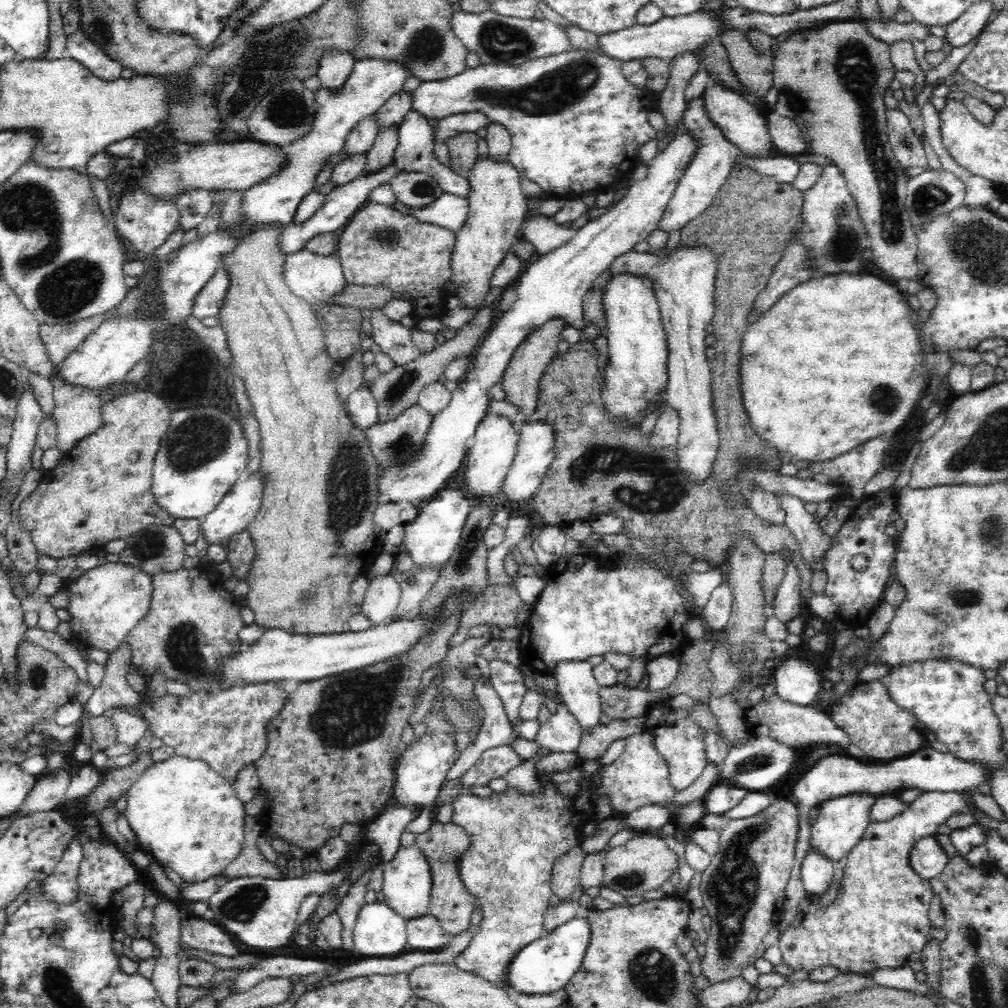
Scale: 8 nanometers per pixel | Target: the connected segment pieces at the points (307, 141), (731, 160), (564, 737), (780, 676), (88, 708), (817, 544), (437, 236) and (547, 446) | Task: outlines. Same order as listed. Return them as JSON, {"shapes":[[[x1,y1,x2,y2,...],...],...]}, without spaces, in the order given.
{"shapes":[[[364,58,355,61,350,78,344,83,342,90,333,94,332,91,321,88,316,94,317,110,311,129,285,147,287,158,284,158,283,169,256,186,251,186,243,194,241,212,248,219,249,226,268,227,280,223,280,226,286,227,292,224,300,200,315,188,314,178,324,166,324,162,328,161,332,154,343,150,348,134,362,118,375,114,390,97,402,92,409,77,407,68,397,60]],[[703,97,694,98,694,100,686,102,681,122,684,133,694,135,698,148,696,148,691,162,688,162,684,174,679,178,674,194,670,198,666,210,660,219,660,229,669,233,684,229,688,222,694,220,696,216,702,214,712,204,712,201,717,196,717,192,722,188,739,156,738,148,723,135,721,130,707,116]],[[558,706,555,714,544,723,539,723,534,743,551,752,577,752,581,743,582,727,565,706]],[[797,656,782,657,768,677,776,683,777,696,785,702,808,707,823,689,824,675,810,660]],[[124,642,122,643,112,654,109,654,107,661,104,665,105,675,102,684,93,690,90,699,86,704,80,705,79,715,76,723,80,726,80,720,83,714,88,715,88,719,102,716,104,711,108,712,108,709,115,709,117,706,121,707,136,707,136,702,140,700,136,692,127,682,125,675,130,668,130,645]],[[780,494,777,498,784,510,784,524,796,539,804,565,812,569,813,563,823,563,825,552,832,546,833,537,828,536,814,521,813,515,806,512,802,500,788,494]],[[370,202,358,209,346,224,337,241,335,253,341,262,348,285,387,286,393,292,408,294,407,300,413,306,413,316,420,319,439,318,446,311,444,302,448,294,444,284,452,277,451,255,455,238,455,232,426,222,418,222,414,217,392,208,392,205]],[[545,421,528,422,528,425,519,428,519,442,510,472,506,474,501,485,502,493,510,502,520,502,526,498,534,498,537,489,543,482,544,474,556,455,554,427]]]}

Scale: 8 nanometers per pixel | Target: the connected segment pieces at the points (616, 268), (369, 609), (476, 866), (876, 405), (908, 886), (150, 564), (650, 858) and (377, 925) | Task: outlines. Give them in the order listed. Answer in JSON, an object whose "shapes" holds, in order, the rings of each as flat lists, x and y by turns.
{"shapes":[[[674,246,672,250,628,251,610,262,602,273,632,273,643,276,655,292,662,324,667,338,667,390,666,408,677,410,680,420,680,436,678,436,676,453,678,454,678,467,688,475,688,479,700,482,711,474,720,448,719,428,712,406,711,370,706,361,705,343,706,326,713,319,715,313,715,272,717,270,717,257,709,246]],[[382,575,370,581,361,612,374,625,392,618,401,599,400,585,392,575]],[[646,731,625,738,623,753,612,763,601,765,598,772,586,776,580,765,542,774,540,790,532,794,522,794,515,788,504,792,491,792,480,797,464,791,452,800,451,822,460,825,470,839,470,846,458,858,460,881,475,900,475,910,482,911,482,921,477,926,468,947,456,958,454,966,484,978,487,982,504,987,505,971,524,946,544,935,544,914,548,908,551,892,552,869,556,858,563,858,572,847,580,846,581,828,596,820,594,806,598,798,605,796,610,801,613,816,629,815,648,805,664,805,668,809,670,822,675,822,679,805,673,798,678,792,669,781,667,762,654,749,654,739]],[[868,271,861,273,838,273,824,275,821,278,812,278,802,284,794,286,792,290,782,294,776,304,767,310,755,323,748,325,745,334,741,340,741,359,739,375,741,378,741,393,743,396,744,408,749,416,752,429,756,431,762,439,771,443,775,449,782,454,790,454,791,464,801,460,812,461,816,466,821,462,828,461,842,454,848,453,848,450,864,444,866,440,878,438,886,432,896,432,906,424,908,418,914,416,915,404,920,398,920,390,924,386,922,380,922,348,920,348,920,338,910,322,910,310,906,295,894,290,894,285,884,284,883,279,876,276,864,276,864,274,873,274]],[[923,792,894,818,884,822,871,821,860,842,852,846,846,857,840,889,834,901,825,906,820,900,820,894,806,893,798,906,798,913,792,925,780,933,778,947,782,953,782,964,794,972,806,971,810,974,818,968,830,966,843,976,856,974,865,977,884,968,902,968,907,965,911,954,923,950,931,932,929,907,933,896,929,881,916,874,909,865,909,852,916,841,936,834,936,828,945,824,952,814,970,813,968,804,972,803,972,797,964,793]],[[150,525,124,539,125,548,116,558,118,562,136,567,152,576,173,572,183,566,187,545,173,527]],[[657,834,634,837,626,844,610,849,603,861,603,886,608,886,610,890,619,892,624,897,644,898,646,892,658,888,678,868,676,854,666,845,663,837]],[[384,901,364,904,353,928,353,951,363,957,396,956,407,947,407,922]]]}

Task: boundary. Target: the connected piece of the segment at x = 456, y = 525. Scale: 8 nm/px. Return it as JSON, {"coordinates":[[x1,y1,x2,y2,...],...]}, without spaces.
{"coordinates":[[440,490,428,503,419,507,417,517,405,524,404,548,409,551,416,567,442,567,452,557,471,510,471,503,460,490]]}

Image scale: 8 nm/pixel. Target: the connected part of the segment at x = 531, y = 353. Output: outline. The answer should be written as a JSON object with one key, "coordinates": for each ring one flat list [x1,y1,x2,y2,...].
{"coordinates":[[550,318,544,325,536,326,531,334,512,352,507,368,503,372,503,388,506,392,505,400,518,406,524,416,530,416,536,410,538,400,538,384,544,369,549,362,558,354,558,343,562,340,563,330,568,327,566,321,561,318]]}

